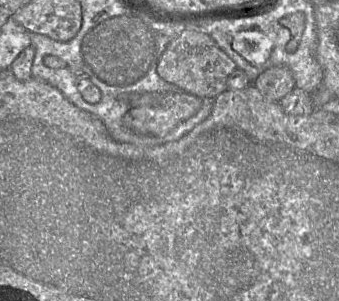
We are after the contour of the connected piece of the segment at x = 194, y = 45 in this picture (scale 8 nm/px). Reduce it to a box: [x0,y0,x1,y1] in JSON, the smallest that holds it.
[157,29,236,99]

